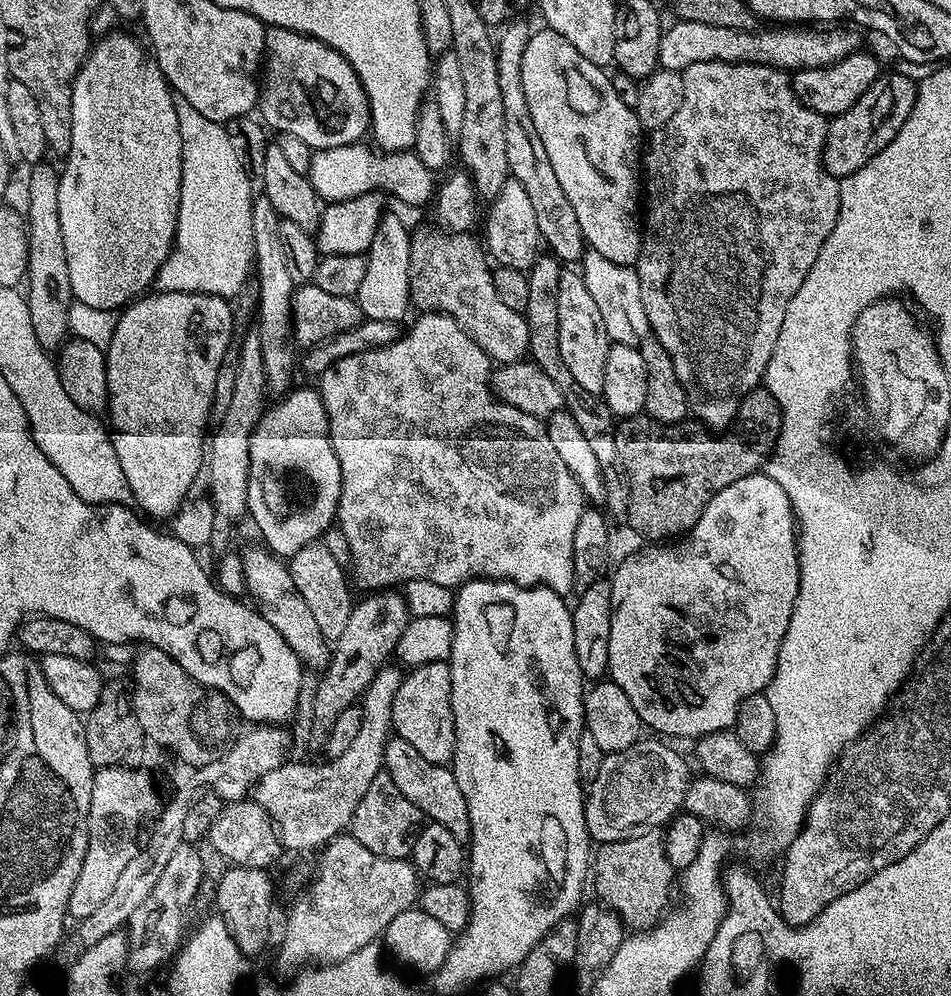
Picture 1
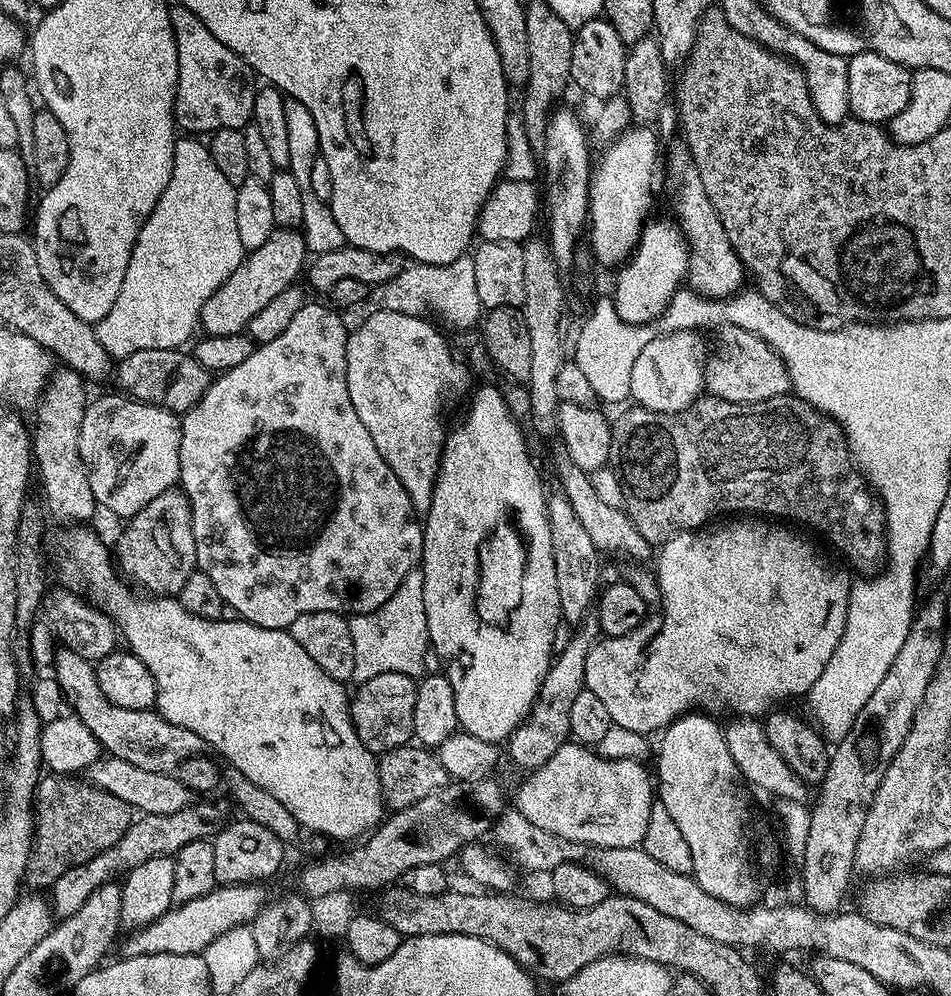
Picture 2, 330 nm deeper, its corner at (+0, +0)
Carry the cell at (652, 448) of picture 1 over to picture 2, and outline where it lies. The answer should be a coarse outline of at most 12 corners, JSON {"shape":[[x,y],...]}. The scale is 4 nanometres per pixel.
{"shape":[[795,394],[632,406],[614,467],[638,534],[797,520],[885,567],[884,506]]}

